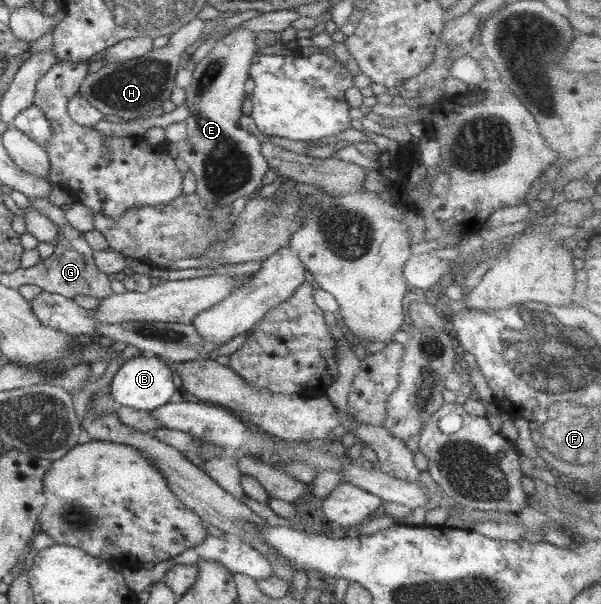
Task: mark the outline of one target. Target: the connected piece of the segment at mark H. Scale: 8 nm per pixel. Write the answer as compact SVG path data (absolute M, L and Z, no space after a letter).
M195 17L183 28L169 33L169 39L164 46L153 47L142 57L117 64L104 64L97 71L87 72L78 87L78 96L103 115L117 115L123 120L150 115L153 109L161 107L162 102L169 99L172 89L176 86L175 78L182 73L184 49L199 39L203 28L204 20Z

